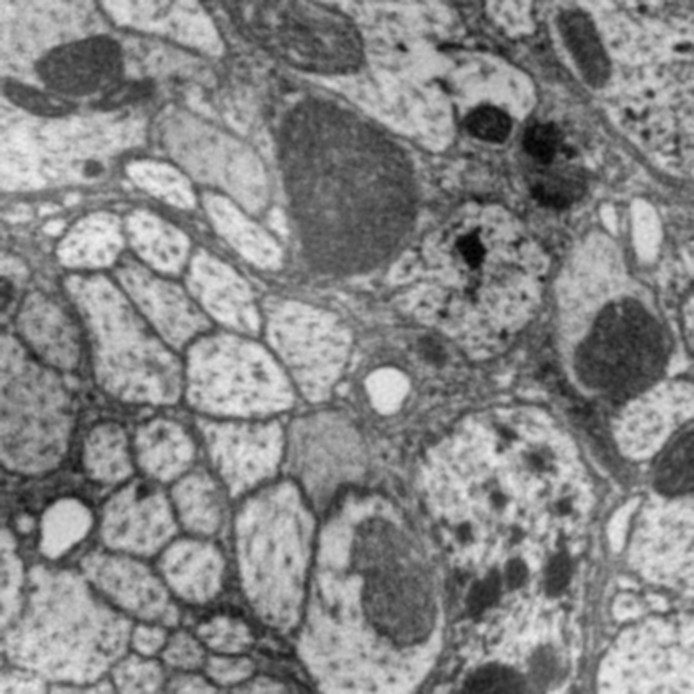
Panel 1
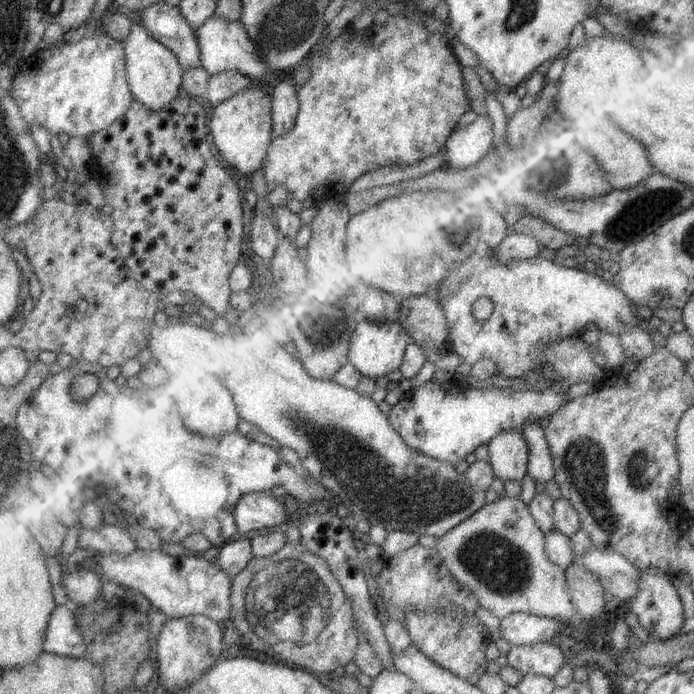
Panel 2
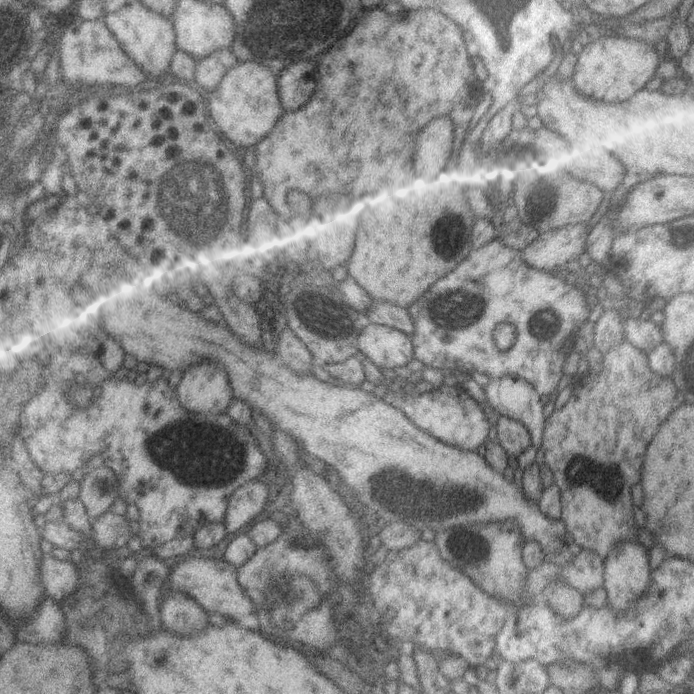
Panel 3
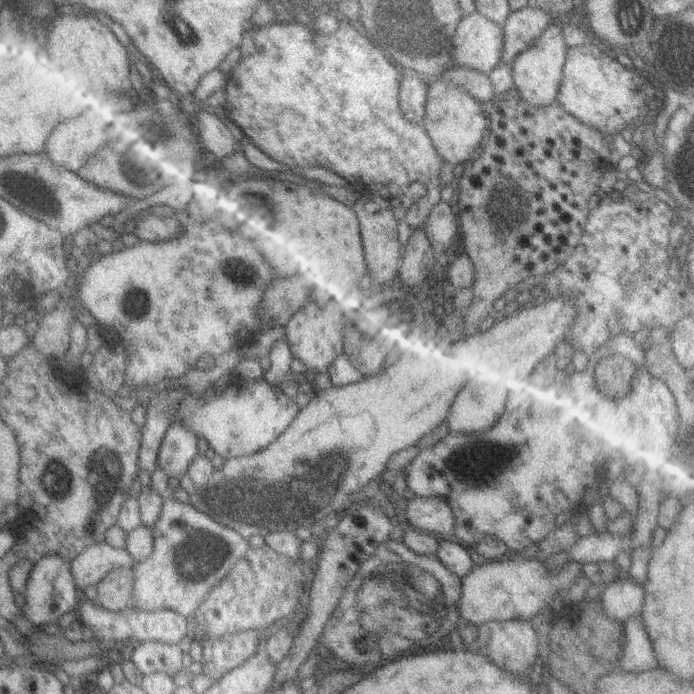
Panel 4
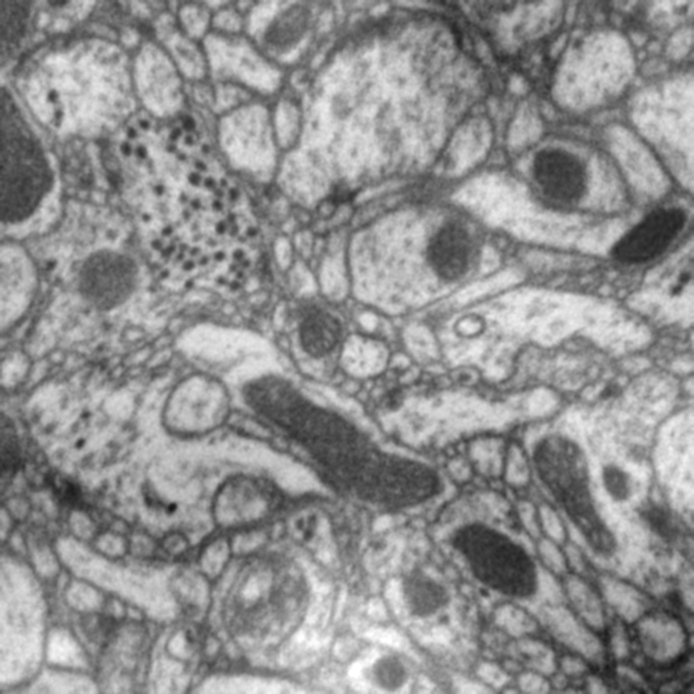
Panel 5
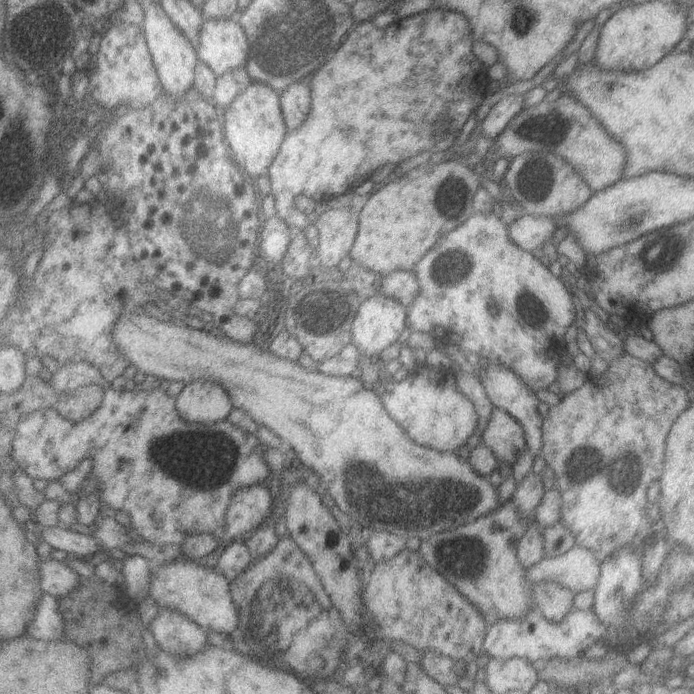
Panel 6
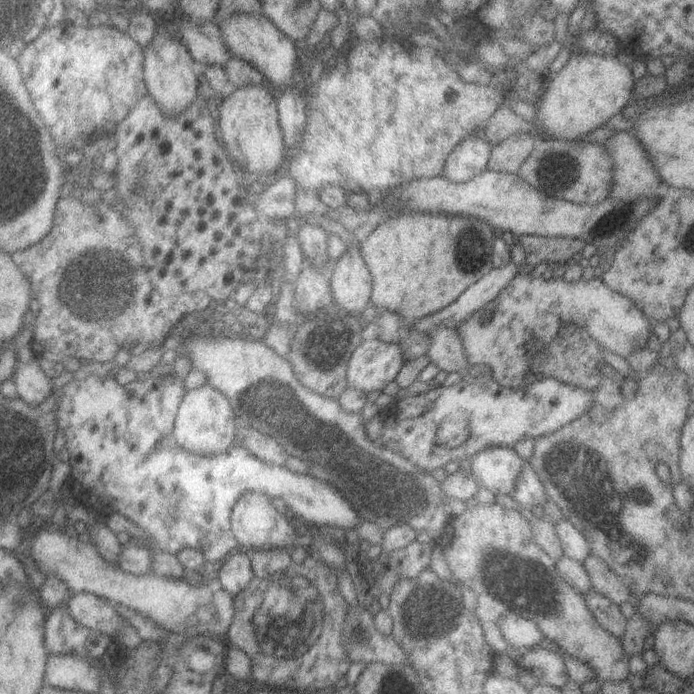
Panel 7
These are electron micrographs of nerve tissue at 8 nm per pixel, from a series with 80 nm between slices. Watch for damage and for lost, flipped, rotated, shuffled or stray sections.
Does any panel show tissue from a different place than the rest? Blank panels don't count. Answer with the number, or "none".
1

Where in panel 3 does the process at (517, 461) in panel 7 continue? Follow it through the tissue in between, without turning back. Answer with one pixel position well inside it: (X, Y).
(513, 437)

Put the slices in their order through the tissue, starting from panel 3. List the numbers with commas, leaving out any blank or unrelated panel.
3, 6, 4, 2, 5, 7

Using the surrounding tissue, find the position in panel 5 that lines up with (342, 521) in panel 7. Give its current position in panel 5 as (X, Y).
(333, 501)

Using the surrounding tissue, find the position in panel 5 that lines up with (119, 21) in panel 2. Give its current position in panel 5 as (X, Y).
(123, 20)

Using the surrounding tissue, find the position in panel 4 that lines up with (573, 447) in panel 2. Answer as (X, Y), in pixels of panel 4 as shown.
(116, 456)

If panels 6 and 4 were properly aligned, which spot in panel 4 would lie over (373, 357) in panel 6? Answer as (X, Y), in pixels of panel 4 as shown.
(315, 365)

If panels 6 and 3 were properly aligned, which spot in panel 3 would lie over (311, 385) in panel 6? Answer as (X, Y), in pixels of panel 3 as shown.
(320, 389)

